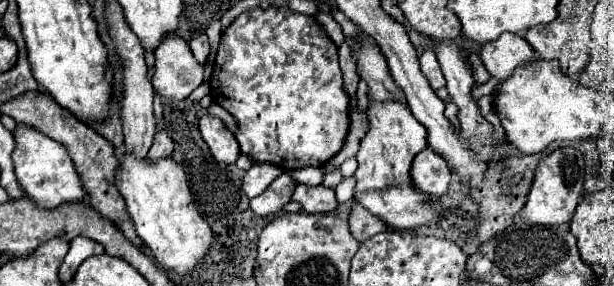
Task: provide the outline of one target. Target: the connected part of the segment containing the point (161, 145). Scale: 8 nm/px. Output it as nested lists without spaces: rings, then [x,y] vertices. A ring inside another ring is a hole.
[[[163,129],[163,131],[155,133],[155,141],[153,141],[153,145],[151,145],[151,149],[149,149],[149,153],[147,153],[145,159],[147,159],[149,163],[155,163],[155,161],[159,161],[159,159],[171,157],[171,151],[173,151],[173,141],[167,137],[167,133],[165,133],[165,129]]]

